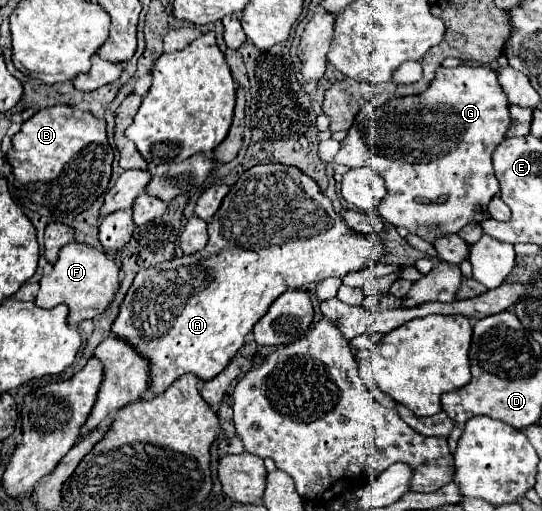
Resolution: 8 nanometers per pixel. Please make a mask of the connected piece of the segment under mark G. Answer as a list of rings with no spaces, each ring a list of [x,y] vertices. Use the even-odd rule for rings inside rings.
[[[460,65],[454,69],[440,67],[436,71],[436,79],[430,83],[424,95],[420,93],[412,97],[392,99],[384,107],[366,107],[350,127],[334,161],[348,167],[368,165],[370,169],[378,171],[386,181],[386,199],[382,199],[378,207],[382,219],[396,227],[406,227],[412,235],[418,235],[428,243],[434,243],[436,239],[442,239],[448,233],[458,233],[468,223],[482,223],[484,219],[490,219],[488,203],[498,193],[498,179],[494,177],[492,155],[506,137],[510,123],[512,121],[508,111],[508,99],[492,67],[488,65]],[[432,178],[436,179],[438,191],[448,193],[448,201],[418,203],[416,191],[412,191],[410,182],[427,182]]]

